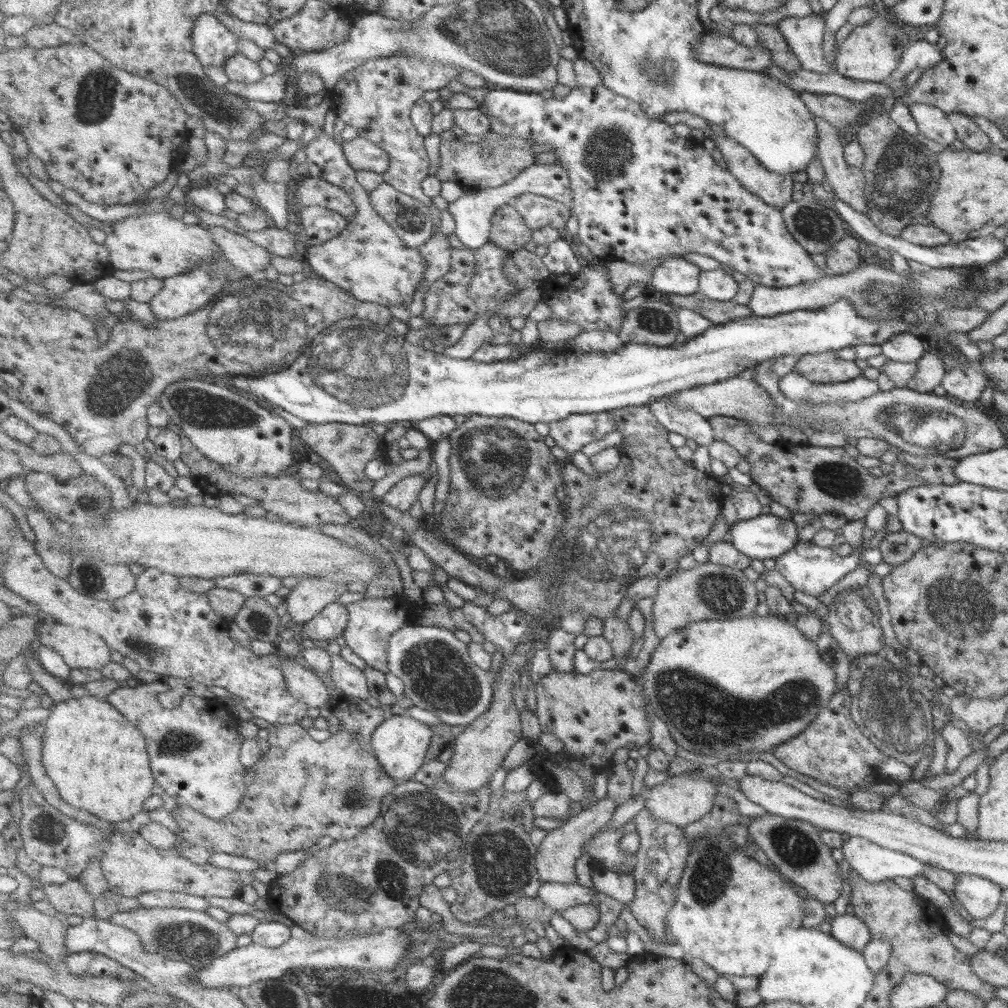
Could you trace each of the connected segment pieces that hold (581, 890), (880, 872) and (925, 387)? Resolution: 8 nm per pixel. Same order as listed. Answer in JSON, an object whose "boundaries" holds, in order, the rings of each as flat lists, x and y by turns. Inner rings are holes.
{"boundaries":[[[544,882,539,897,544,903,551,906,556,911,565,911,569,908,582,904,594,902,594,898,604,895,604,892,597,889,582,886,578,884,562,884,553,882]],[[852,836,841,846,844,860,869,883,906,876,922,875,928,864,894,850,885,849,859,836]],[[928,346,925,354,917,360,918,370,906,388,920,393,933,393,940,386,946,370,942,357,934,346]]]}

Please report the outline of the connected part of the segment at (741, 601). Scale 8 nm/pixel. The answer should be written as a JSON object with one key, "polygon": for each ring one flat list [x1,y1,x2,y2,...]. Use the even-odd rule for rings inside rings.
{"polygon":[[708,560,706,563,698,563,693,569,678,570,678,573,668,578,663,578,658,595,654,598,654,630,658,631,658,636,663,640,668,638,674,631,682,631,690,624,697,623,705,619,727,620,742,618,746,615,755,614,757,600,757,588,743,574,742,569,730,568,722,564,714,564]]}

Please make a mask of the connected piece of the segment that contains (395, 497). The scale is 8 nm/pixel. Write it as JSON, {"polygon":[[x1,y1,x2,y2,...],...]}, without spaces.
{"polygon":[[424,473,407,476,394,485,384,495,382,501,391,504,394,508,408,512,419,502,420,494,426,488,426,484,428,484,428,478]]}

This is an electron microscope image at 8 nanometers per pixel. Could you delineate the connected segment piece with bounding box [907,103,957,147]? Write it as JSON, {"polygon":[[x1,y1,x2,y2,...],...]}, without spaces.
{"polygon":[[917,103,907,107,920,135,947,147,957,140,956,132,942,110]]}

